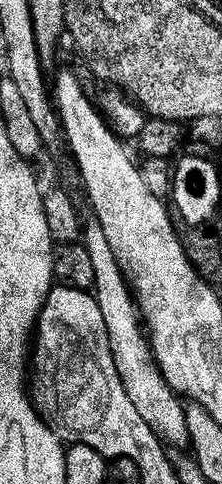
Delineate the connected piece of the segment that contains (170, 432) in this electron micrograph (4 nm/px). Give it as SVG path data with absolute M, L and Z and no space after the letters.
M90 220L90 223L85 223L84 245L92 260L92 293L100 308L102 327L106 329L106 339L110 345L112 360L116 364L116 372L124 384L124 392L128 392L128 400L132 400L132 405L136 412L140 412L144 424L152 428L152 432L159 440L166 444L171 442L174 446L185 447L188 442L186 406L158 370L147 337L144 335L144 326L140 321L140 311L132 293L131 283L119 265L118 257L112 252L108 239L104 236L104 228L98 221Z

